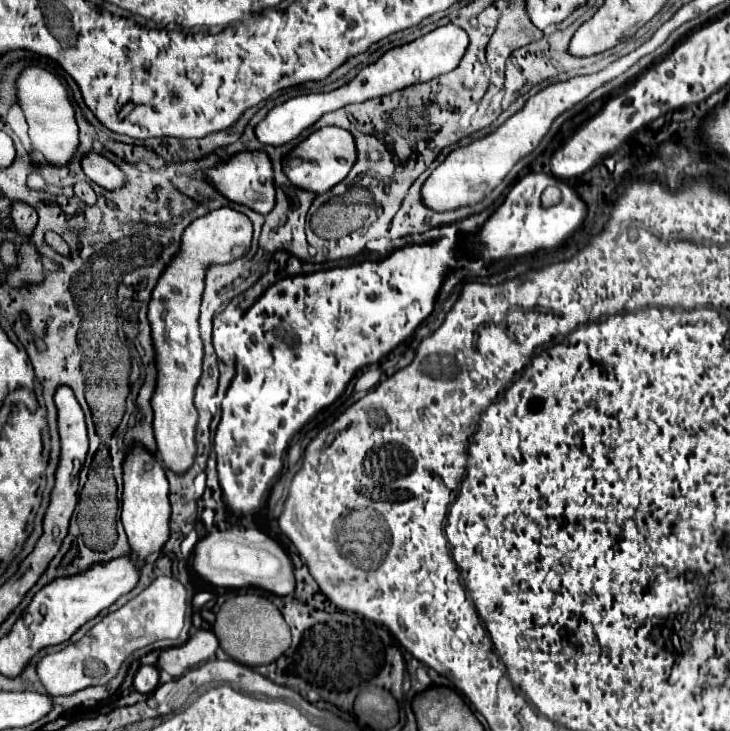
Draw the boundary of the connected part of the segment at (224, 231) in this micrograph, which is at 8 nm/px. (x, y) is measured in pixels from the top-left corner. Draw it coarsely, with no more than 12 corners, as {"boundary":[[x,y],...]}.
{"boundary":[[192,221],[148,305],[158,457],[196,457],[204,269],[244,257],[252,221]]}

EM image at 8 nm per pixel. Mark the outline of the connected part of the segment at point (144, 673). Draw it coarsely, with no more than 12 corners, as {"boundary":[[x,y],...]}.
{"boundary":[[142,665],[134,677],[134,689],[152,693],[158,687],[160,671]]}

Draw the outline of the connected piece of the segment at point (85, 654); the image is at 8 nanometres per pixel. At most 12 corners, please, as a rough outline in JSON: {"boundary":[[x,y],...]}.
{"boundary":[[154,579],[38,663],[48,695],[108,685],[184,625],[186,589]]}

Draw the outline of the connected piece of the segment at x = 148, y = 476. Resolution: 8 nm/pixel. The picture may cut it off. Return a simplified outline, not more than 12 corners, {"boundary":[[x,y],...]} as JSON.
{"boundary":[[158,457],[124,463],[122,525],[140,561],[170,537],[168,481]]}

